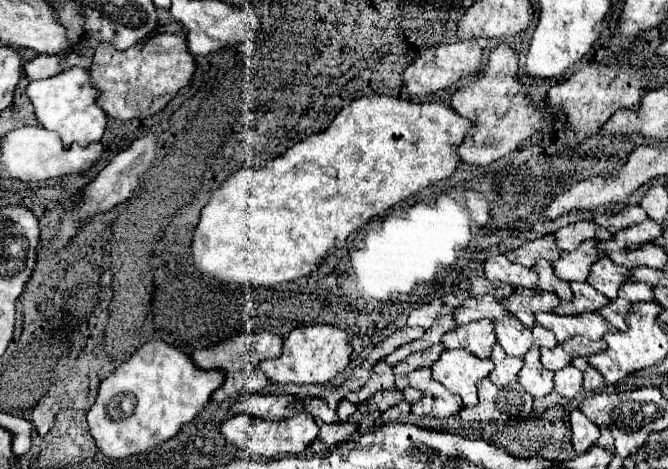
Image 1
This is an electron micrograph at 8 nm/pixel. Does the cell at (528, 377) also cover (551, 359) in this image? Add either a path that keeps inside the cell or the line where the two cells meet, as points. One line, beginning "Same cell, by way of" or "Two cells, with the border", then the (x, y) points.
Two cells, with the border (540, 349), (541, 364), (547, 370), (553, 371), (554, 373)

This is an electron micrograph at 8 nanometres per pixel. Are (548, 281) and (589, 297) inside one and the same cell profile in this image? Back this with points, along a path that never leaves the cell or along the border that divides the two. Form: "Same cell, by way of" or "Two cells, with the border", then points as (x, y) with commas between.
Two cells, with the border (562, 301), (570, 302), (570, 299), (573, 299), (573, 291), (570, 289), (571, 283)

